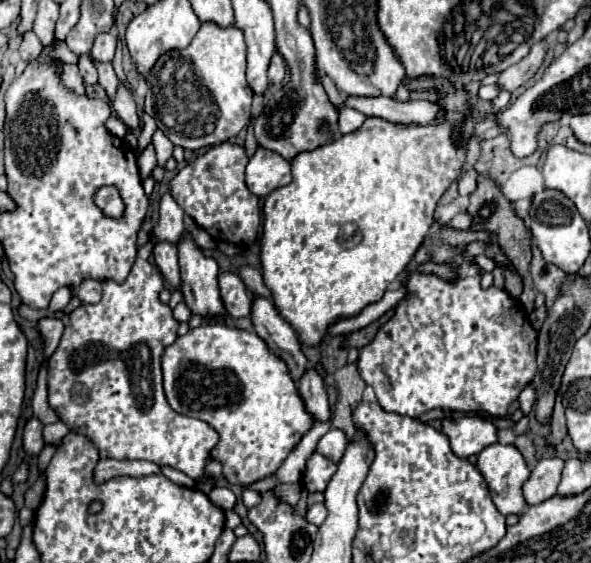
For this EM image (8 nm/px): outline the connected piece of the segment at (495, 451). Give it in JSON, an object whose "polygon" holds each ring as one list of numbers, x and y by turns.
{"polygon":[[498,442,488,446,488,448,484,448,480,452,480,456,478,456,478,470,482,472,482,476,484,476,486,484,488,484,490,496,492,496,498,512,504,514,504,516,508,516,508,514,522,516,522,512,526,508,522,486,530,478,530,468,526,466,526,460,518,452,518,448,514,448,512,444,504,446,504,444,498,444]]}

